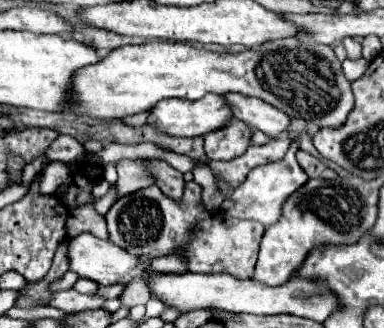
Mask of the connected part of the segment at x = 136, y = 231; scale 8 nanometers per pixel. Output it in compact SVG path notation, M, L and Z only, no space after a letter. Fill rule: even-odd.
M192 180L186 182L180 202L168 198L156 186L148 186L140 192L122 196L106 214L110 240L134 256L148 254L150 258L158 258L182 248L186 252L190 272L230 272L240 280L250 278L258 260L264 226L256 221L239 220L222 213L212 215L202 212L198 208L200 194L202 186ZM194 224L198 224L198 232L192 232Z

